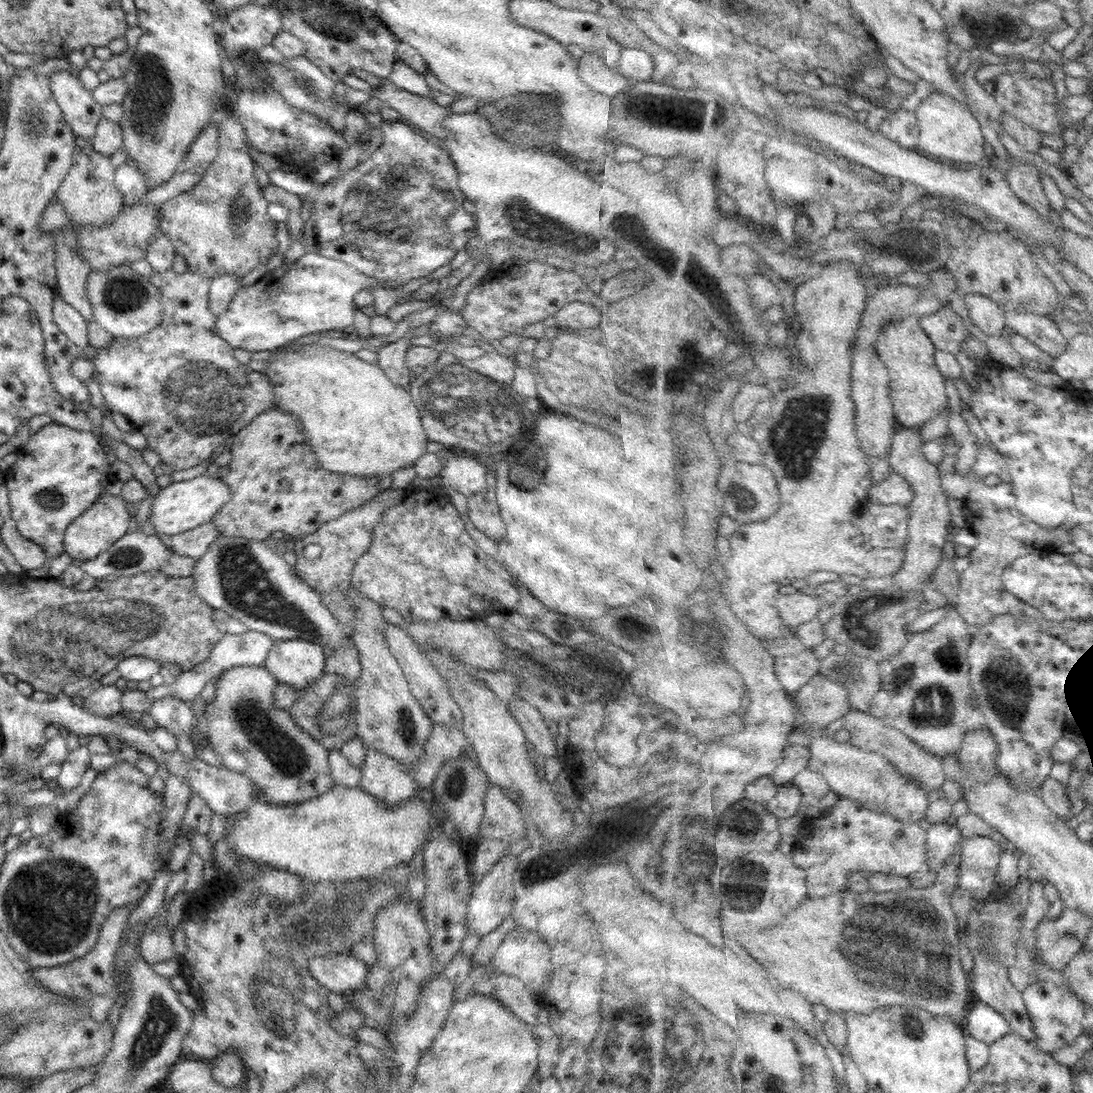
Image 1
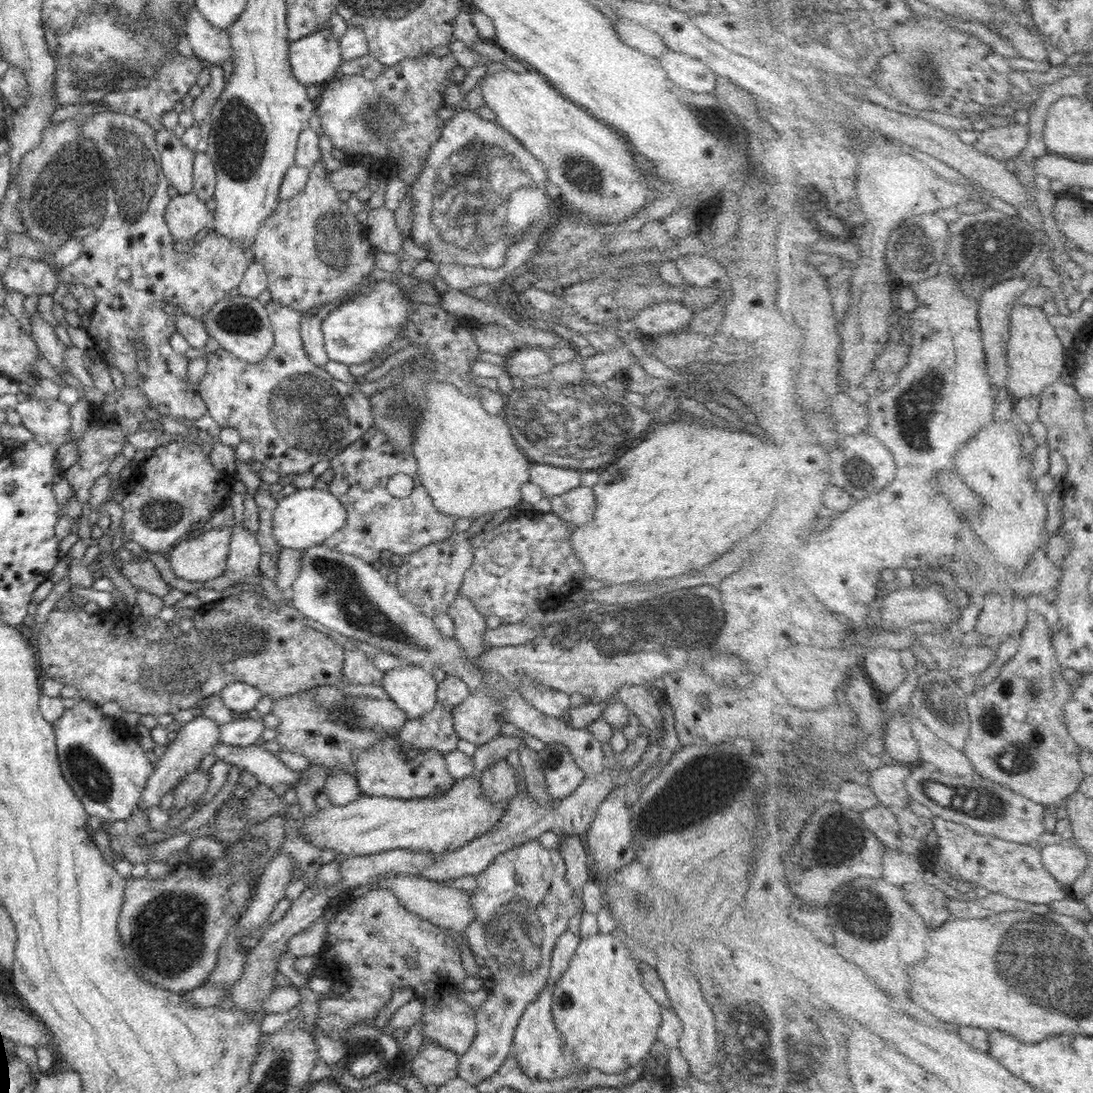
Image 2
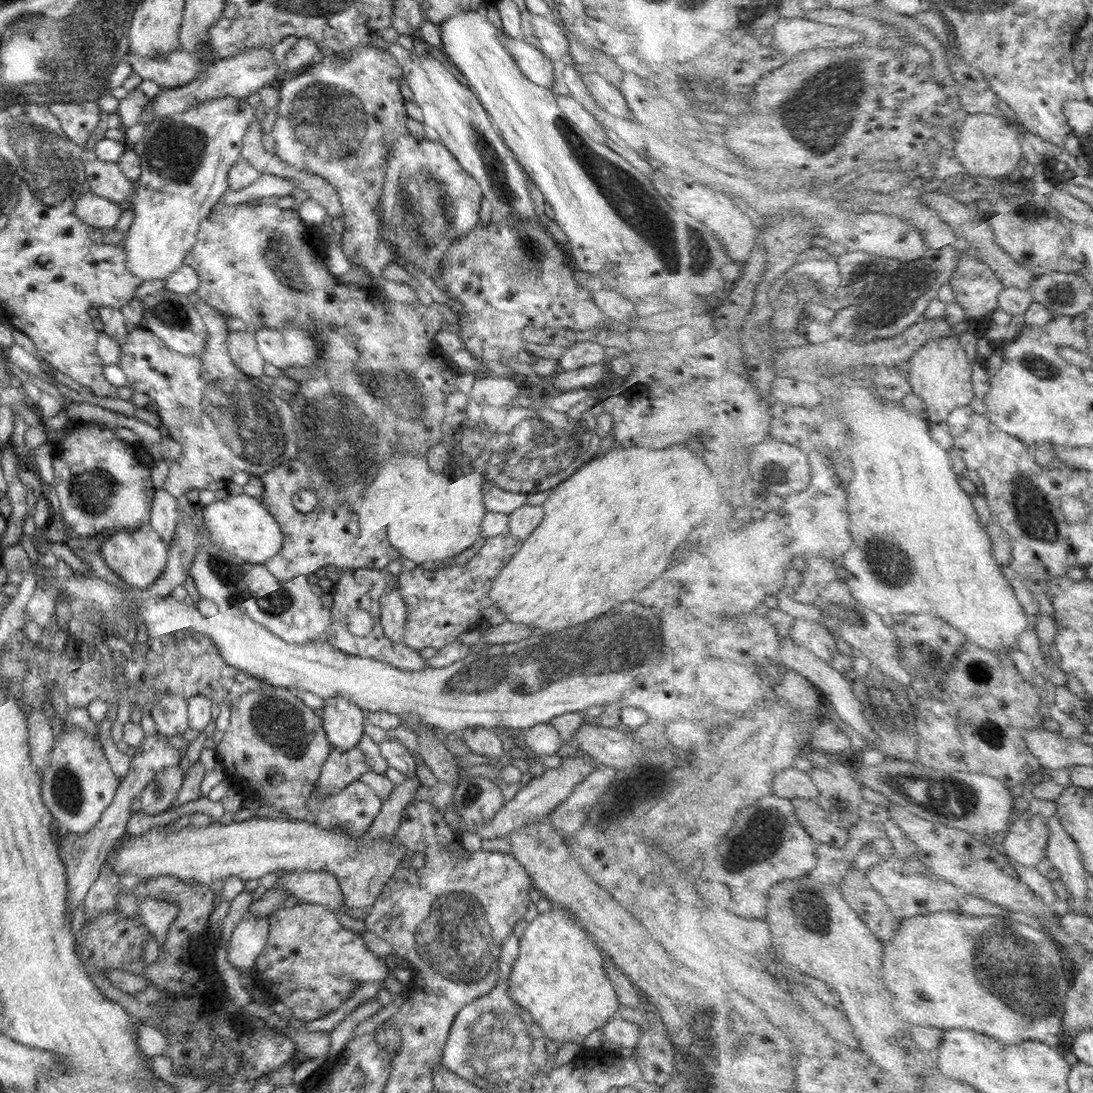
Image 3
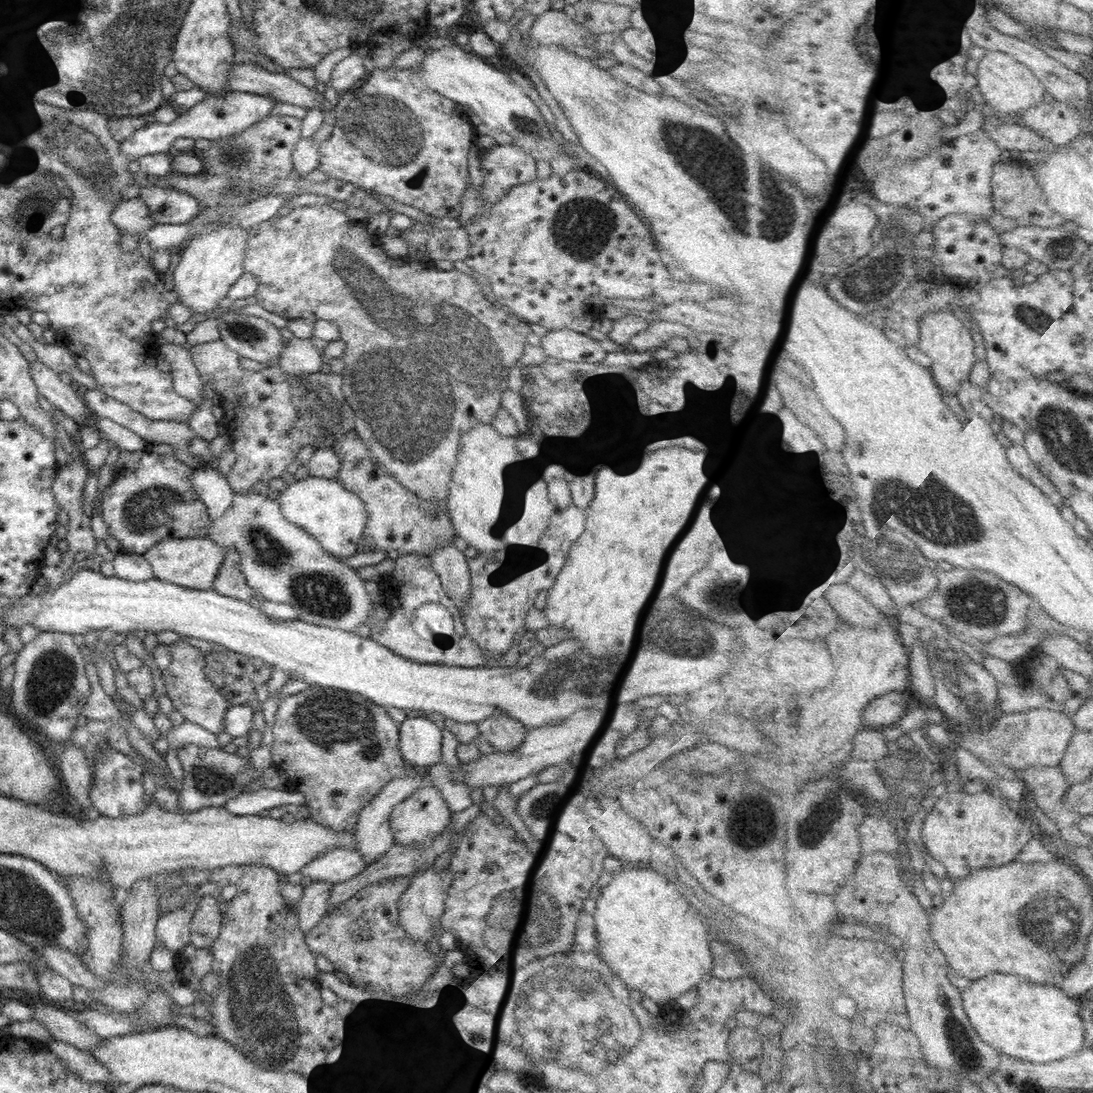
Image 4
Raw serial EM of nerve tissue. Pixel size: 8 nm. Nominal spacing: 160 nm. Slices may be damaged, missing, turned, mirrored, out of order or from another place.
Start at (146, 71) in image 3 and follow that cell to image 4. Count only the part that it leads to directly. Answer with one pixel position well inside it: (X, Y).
(245, 78)

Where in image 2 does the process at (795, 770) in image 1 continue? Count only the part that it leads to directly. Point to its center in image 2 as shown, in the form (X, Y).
(890, 784)

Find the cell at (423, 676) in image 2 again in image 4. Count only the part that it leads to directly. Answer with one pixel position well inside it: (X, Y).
(421, 736)

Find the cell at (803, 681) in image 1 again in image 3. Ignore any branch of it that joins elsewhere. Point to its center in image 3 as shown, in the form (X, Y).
(818, 638)

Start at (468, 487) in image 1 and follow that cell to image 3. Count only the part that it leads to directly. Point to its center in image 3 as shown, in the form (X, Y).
(496, 499)

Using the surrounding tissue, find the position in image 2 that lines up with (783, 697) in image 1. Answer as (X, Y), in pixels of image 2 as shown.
(877, 705)

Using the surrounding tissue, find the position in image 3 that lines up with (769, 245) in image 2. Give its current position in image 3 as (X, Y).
(670, 288)

